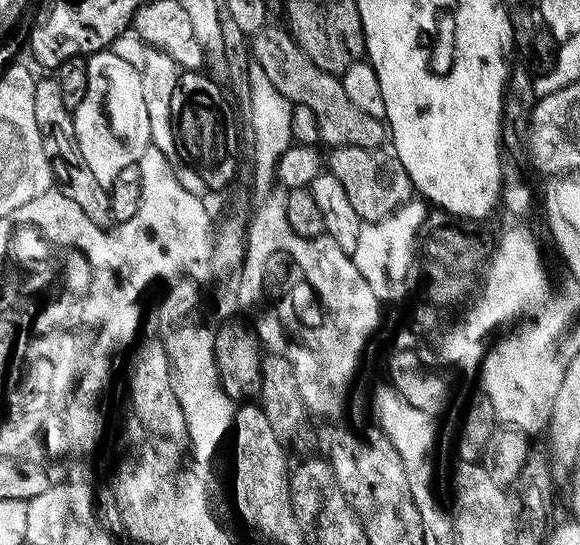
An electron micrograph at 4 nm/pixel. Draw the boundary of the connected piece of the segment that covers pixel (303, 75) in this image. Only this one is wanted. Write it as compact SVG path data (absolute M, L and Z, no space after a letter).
M266 25L256 31L251 37L251 59L259 65L259 69L263 69L263 73L267 73L271 85L275 85L275 89L283 93L283 97L287 97L290 103L307 105L307 109L315 113L322 144L329 143L330 148L358 146L359 149L377 149L386 142L386 124L371 117L371 113L363 113L363 109L358 109L347 98L340 78L330 71L319 69L319 65L315 65L315 61L311 61L311 57L299 49L297 40L289 36L284 26Z

